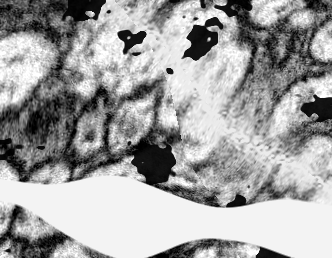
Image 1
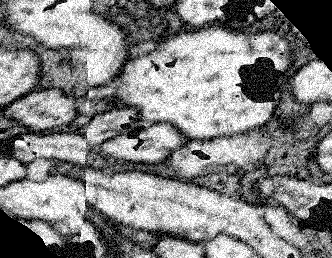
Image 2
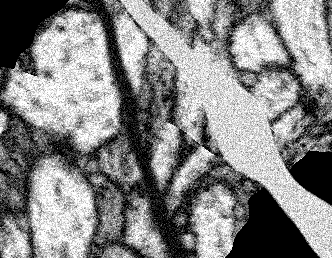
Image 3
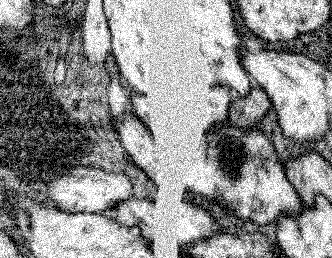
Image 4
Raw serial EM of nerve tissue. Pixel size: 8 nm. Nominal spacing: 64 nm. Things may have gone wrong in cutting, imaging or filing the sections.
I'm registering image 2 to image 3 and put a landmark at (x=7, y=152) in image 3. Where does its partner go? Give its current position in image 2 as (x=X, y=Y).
(x=159, y=14)

